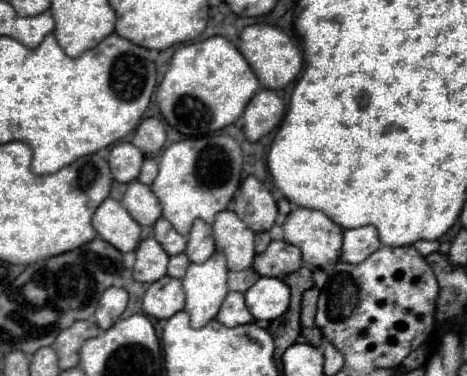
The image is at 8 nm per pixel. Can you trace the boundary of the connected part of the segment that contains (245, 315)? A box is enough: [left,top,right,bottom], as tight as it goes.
[217,293,253,327]

